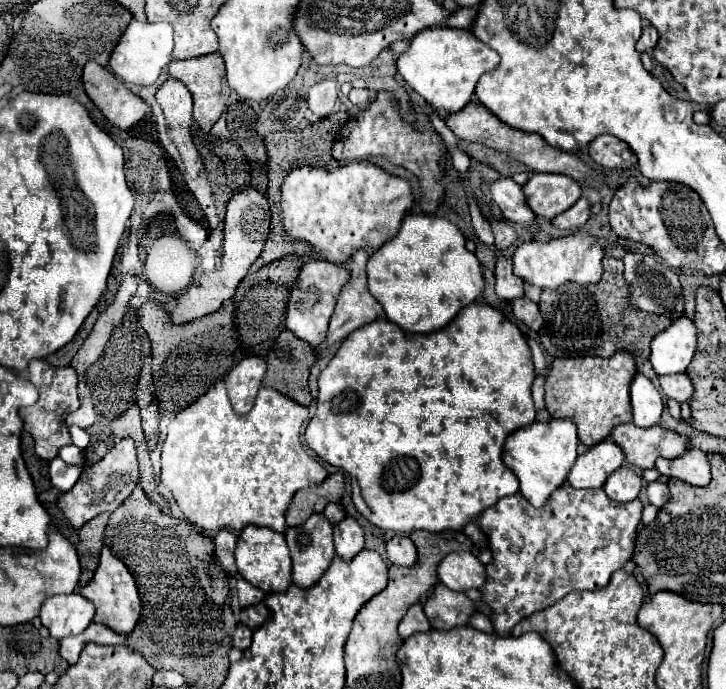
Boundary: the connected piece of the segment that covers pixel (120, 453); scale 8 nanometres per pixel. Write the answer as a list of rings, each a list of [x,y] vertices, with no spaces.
[[[120,440],[100,462],[82,470],[76,486],[58,498],[58,508],[74,528],[82,528],[88,520],[102,512],[114,512],[138,484],[138,460],[132,440]]]

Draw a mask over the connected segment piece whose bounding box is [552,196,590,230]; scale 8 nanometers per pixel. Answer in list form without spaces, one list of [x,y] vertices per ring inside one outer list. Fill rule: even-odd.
[[[582,196],[572,208],[568,208],[560,216],[556,216],[552,220],[552,224],[562,230],[576,230],[576,228],[584,226],[588,218],[590,218],[590,202],[588,202],[588,198]]]

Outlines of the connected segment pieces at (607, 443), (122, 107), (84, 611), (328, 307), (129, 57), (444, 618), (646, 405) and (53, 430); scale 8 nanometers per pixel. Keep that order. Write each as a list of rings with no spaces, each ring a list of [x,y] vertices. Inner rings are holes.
[[[606,438],[576,458],[566,480],[574,488],[602,488],[606,478],[618,470],[622,462],[622,450],[610,438]]]
[[[96,62],[84,66],[82,82],[88,98],[98,106],[106,120],[120,130],[134,126],[150,112],[150,106],[140,96],[132,94],[114,74],[108,72],[108,68]]]
[[[54,594],[52,598],[46,598],[46,602],[40,608],[40,620],[50,630],[50,636],[62,640],[66,636],[80,634],[94,618],[94,604],[86,600],[82,594]]]
[[[310,260],[302,266],[298,280],[292,286],[290,300],[288,300],[288,312],[286,312],[286,328],[300,340],[310,342],[310,346],[318,346],[326,338],[328,322],[334,312],[338,294],[348,282],[348,270],[344,266],[326,262],[326,260]]]
[[[132,20],[112,52],[110,66],[116,72],[116,76],[126,84],[136,84],[136,86],[154,84],[160,78],[164,66],[172,62],[172,48],[174,48],[174,30],[170,24],[166,22],[150,24],[150,22]]]
[[[436,584],[424,604],[424,614],[436,630],[452,630],[456,626],[466,626],[472,612],[472,600],[464,592],[452,592],[444,584]]]
[[[636,374],[632,388],[630,388],[630,396],[632,396],[634,424],[640,428],[656,426],[664,410],[664,400],[644,374]]]
[[[32,360],[28,366],[28,380],[36,386],[40,392],[40,400],[34,406],[22,408],[20,416],[24,420],[24,428],[32,434],[34,438],[34,450],[42,460],[52,460],[58,456],[58,450],[66,444],[70,444],[70,432],[64,422],[68,412],[76,410],[78,404],[78,394],[76,394],[76,372],[70,366],[64,368],[54,368],[46,360]]]

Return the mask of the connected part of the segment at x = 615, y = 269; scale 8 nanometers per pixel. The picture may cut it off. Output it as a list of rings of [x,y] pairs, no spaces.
[[[616,258],[602,260],[602,280],[598,284],[580,286],[564,284],[556,290],[542,290],[540,312],[544,316],[544,328],[540,330],[540,342],[544,350],[554,356],[602,356],[610,358],[618,350],[628,350],[636,358],[650,356],[652,338],[672,324],[668,316],[640,312],[628,302],[628,284],[624,282],[624,266]]]

